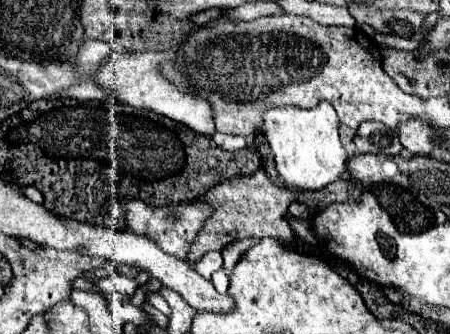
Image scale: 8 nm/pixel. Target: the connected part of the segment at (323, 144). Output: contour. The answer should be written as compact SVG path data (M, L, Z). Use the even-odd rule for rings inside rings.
M321 101L313 109L269 109L265 113L265 137L271 145L277 173L287 187L297 189L323 189L333 181L339 181L347 173L349 155L339 141L339 119L333 106Z

